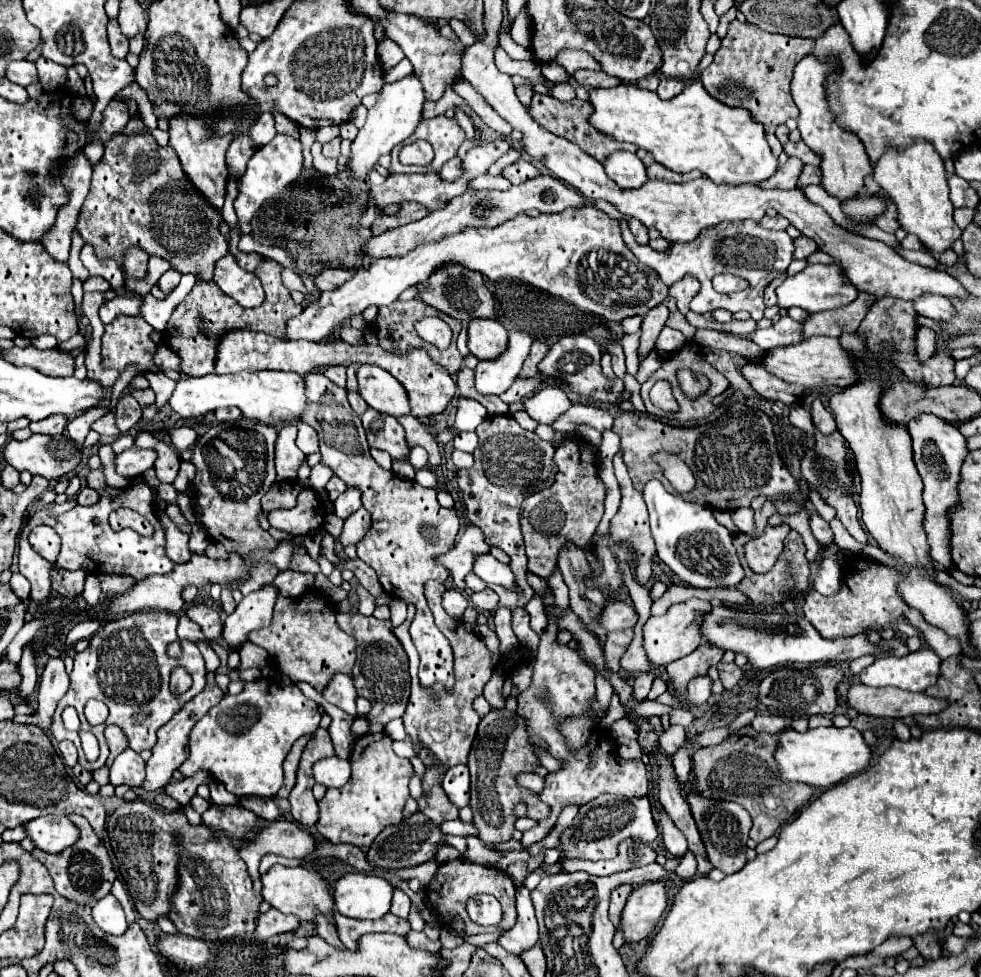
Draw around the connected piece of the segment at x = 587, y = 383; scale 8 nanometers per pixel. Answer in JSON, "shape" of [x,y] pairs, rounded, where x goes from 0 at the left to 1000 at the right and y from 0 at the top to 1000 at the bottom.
{"shape":[[[597,343],[573,345],[569,351],[563,353],[559,363],[550,369],[548,378],[555,384],[565,384],[565,386],[575,388],[577,392],[581,392],[585,396],[587,402],[603,406],[603,408],[614,410],[614,412],[628,412],[630,406],[632,406],[632,400],[636,398],[635,390],[629,386],[624,392],[624,398],[620,398],[622,392],[618,390],[618,386],[614,386],[614,380],[612,380],[612,353]]]}

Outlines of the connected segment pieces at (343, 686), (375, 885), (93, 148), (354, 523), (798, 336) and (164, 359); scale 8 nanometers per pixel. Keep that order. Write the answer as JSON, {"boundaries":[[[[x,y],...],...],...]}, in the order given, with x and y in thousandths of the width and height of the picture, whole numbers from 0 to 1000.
{"boundaries":[[[[349,689],[340,691],[336,695],[336,699],[332,701],[332,705],[328,707],[328,711],[334,720],[338,720],[338,722],[343,722],[363,734],[363,709],[361,709],[359,693],[349,691]]],[[[351,894],[340,904],[340,928],[353,939],[387,941],[398,932],[402,908],[375,894]]],[[[92,144],[88,150],[86,150],[86,157],[88,157],[88,161],[90,161],[90,165],[92,165],[92,169],[98,169],[100,165],[102,165],[102,161],[104,161],[104,157],[106,157],[106,150],[102,148],[102,144]]],[[[367,519],[363,525],[359,525],[353,535],[351,535],[351,541],[349,541],[349,548],[347,548],[347,556],[353,560],[353,558],[363,558],[373,546],[375,541],[379,539],[379,529],[377,525]]],[[[799,322],[787,335],[773,337],[767,343],[767,349],[777,357],[795,355],[795,353],[813,353],[818,349],[818,335],[820,335],[818,329],[809,329],[807,324]]],[[[161,355],[161,365],[163,365],[163,369],[161,369],[161,378],[177,378],[177,380],[183,380],[183,376],[186,376],[186,367],[183,367],[183,363],[179,363],[177,359],[173,359],[173,357],[169,357],[169,355]]]]}

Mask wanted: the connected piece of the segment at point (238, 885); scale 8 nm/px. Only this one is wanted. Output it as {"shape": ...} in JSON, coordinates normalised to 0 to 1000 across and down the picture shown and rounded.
{"shape":[[[228,853],[220,855],[224,863],[212,861],[204,865],[186,865],[186,885],[183,885],[186,910],[177,914],[177,934],[173,934],[173,941],[181,949],[181,955],[200,961],[228,961],[249,953],[257,955],[261,949],[259,943],[263,937],[263,926],[267,924],[267,918],[261,918],[257,914],[257,900],[251,892],[249,881],[243,877],[243,871],[236,867],[234,859]]]}

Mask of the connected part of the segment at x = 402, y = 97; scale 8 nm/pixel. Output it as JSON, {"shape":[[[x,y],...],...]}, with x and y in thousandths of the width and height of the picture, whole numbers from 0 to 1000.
{"shape":[[[424,77],[412,79],[404,85],[393,85],[389,89],[389,97],[385,105],[375,112],[375,122],[358,147],[354,175],[359,179],[359,185],[371,185],[377,179],[377,175],[383,173],[385,163],[389,159],[396,159],[400,150],[412,146],[422,136],[424,128],[428,126],[430,105],[432,105],[432,93]]]}

